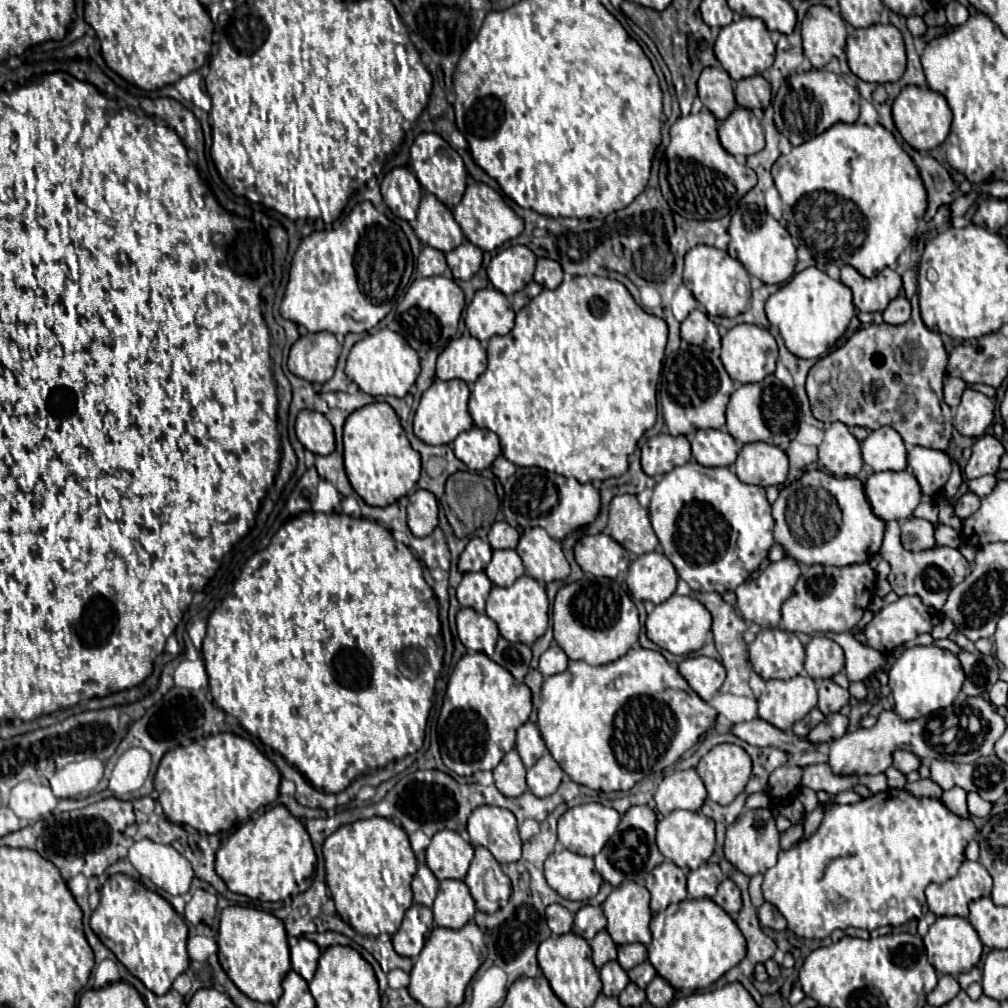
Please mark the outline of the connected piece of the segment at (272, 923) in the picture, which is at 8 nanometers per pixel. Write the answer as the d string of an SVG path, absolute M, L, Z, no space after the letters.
M225 907L221 911L221 927L217 935L219 963L231 981L249 997L275 1005L281 997L281 983L291 971L287 933L281 919L253 907Z

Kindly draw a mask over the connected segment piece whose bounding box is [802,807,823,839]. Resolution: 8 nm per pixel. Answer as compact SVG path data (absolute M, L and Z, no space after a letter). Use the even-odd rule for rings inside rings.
M817 807L815 811L811 811L804 822L804 833L802 839L808 838L817 831L817 827L819 827L819 823L821 823L821 819L823 819L823 807Z

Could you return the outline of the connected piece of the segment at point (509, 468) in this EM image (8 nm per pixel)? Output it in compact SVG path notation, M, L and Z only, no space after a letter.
M503 455L497 457L497 461L493 461L491 465L491 471L495 473L495 477L499 477L501 481L505 481L509 475L515 473L515 465L511 461L507 461Z

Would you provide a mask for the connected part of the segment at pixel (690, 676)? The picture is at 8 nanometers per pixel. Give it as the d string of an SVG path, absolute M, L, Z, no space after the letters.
M689 657L679 663L679 673L703 701L709 701L725 681L725 667L711 657Z

